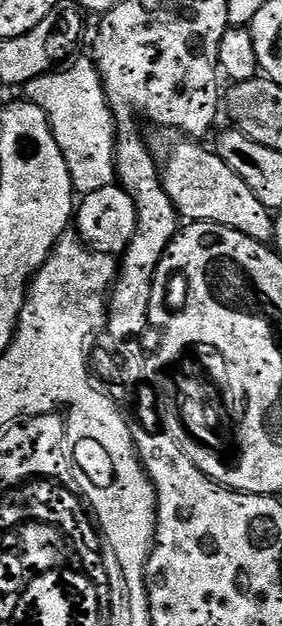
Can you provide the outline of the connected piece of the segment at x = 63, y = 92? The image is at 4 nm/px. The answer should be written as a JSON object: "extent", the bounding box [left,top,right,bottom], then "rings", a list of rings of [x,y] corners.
{"extent":[33,58,116,196],"rings":[[[76,58],[68,59],[39,77],[33,89],[63,152],[72,189],[84,196],[112,187],[116,181],[116,124],[96,63],[87,58]]]}

